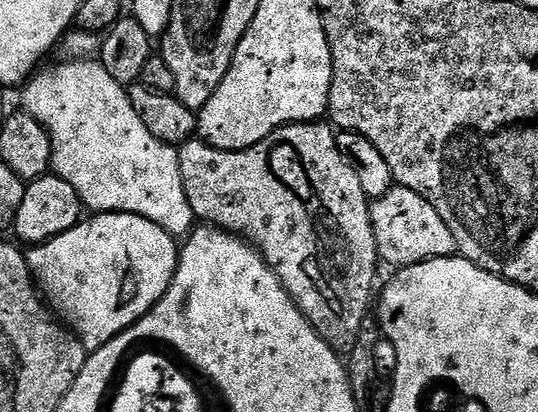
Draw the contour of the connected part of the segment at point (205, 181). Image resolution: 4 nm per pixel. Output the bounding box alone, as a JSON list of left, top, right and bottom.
[178,122,378,354]

